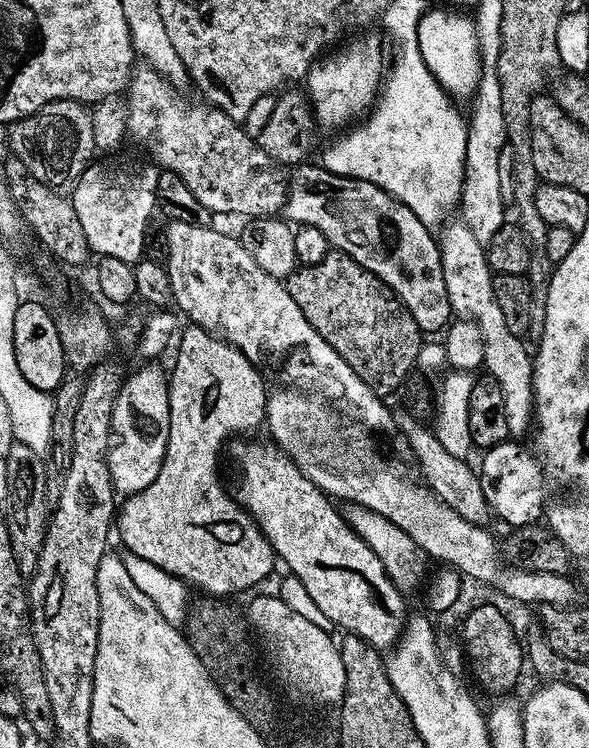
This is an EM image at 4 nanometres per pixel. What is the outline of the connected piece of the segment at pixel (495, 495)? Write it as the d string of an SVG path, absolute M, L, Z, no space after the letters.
M505 442L487 449L483 453L484 461L478 464L478 475L482 494L495 519L497 516L512 524L513 529L518 529L526 524L535 524L541 519L546 508L546 499L544 500L544 476L540 473L535 458L512 443Z

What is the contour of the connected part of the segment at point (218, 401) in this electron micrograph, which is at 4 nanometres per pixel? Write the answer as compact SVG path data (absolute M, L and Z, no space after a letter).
M185 327L179 333L179 342L176 365L172 372L170 368L168 381L170 438L162 470L158 470L158 478L154 478L146 490L135 492L119 505L114 524L117 529L120 527L120 540L131 555L162 566L162 570L174 574L193 589L201 588L204 591L201 593L209 597L232 598L228 596L262 583L271 574L274 553L259 524L240 507L233 493L220 485L220 472L216 467L220 464L220 451L231 436L252 432L265 423L270 390L264 386L253 360L206 329Z

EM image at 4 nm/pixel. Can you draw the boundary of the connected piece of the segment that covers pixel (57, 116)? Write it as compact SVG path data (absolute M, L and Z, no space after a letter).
M79 100L50 102L34 114L16 121L7 132L11 155L17 156L38 182L57 190L63 189L63 184L71 185L77 180L93 163L92 152L97 151L92 113Z

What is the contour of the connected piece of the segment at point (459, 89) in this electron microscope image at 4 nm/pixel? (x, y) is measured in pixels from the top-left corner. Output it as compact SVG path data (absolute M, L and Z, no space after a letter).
M429 7L416 27L416 37L422 58L434 78L453 98L471 97L480 81L480 38L476 21L471 15L447 12L444 8Z

